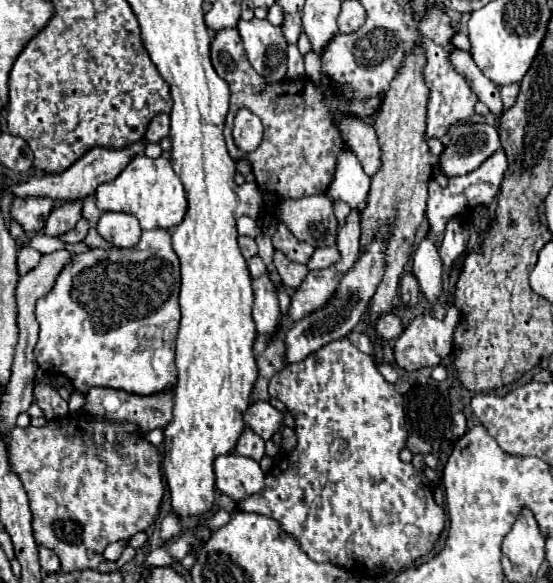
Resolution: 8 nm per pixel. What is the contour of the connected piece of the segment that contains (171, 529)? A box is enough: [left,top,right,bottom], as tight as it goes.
[160,514,180,540]

